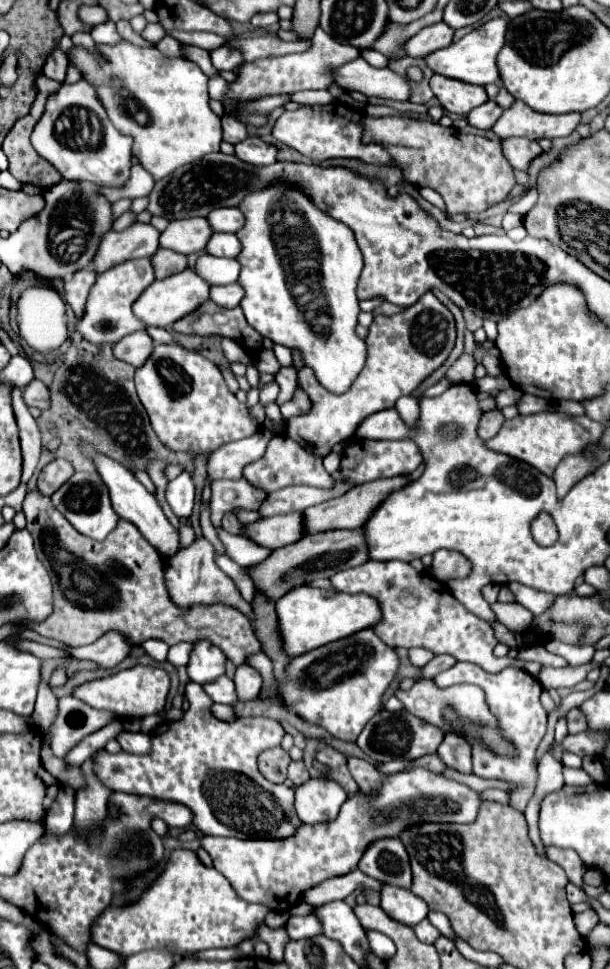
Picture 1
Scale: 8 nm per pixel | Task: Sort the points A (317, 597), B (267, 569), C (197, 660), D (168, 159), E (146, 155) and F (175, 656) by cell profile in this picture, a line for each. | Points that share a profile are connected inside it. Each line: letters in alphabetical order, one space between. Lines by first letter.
A
B
C
D E
F

